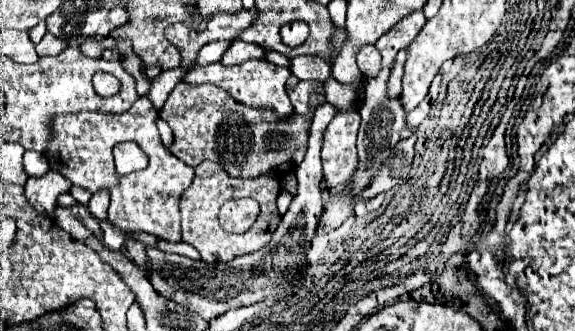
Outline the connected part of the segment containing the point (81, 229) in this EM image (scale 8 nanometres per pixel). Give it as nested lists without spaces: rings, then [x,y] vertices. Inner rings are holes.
[[[57,205],[54,212],[54,221],[60,228],[74,236],[74,240],[78,240],[78,242],[86,242],[88,244],[92,240],[92,232],[72,214],[70,208]]]

